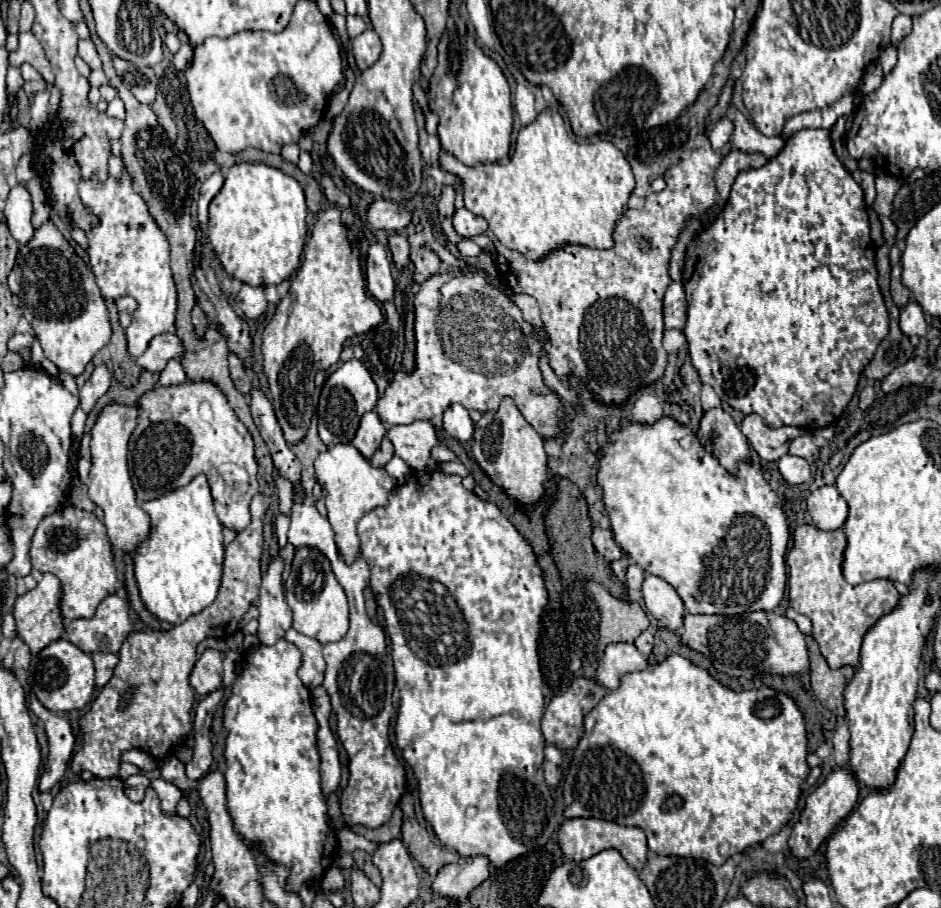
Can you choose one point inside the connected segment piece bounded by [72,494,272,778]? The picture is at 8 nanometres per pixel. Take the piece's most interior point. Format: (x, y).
(147, 704)

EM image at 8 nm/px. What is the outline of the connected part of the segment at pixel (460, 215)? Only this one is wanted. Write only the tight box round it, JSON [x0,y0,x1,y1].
[454,208,488,236]

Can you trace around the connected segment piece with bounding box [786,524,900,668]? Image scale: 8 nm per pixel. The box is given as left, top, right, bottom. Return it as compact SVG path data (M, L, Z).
M804 524L794 530L794 536L794 548L786 558L790 566L790 606L812 620L814 638L830 668L840 668L844 664L858 668L860 646L866 630L872 626L872 622L876 622L876 618L880 618L880 614L886 614L892 610L892 606L896 606L900 594L890 580L872 580L858 586L844 580L842 564L846 536L842 530L824 532Z

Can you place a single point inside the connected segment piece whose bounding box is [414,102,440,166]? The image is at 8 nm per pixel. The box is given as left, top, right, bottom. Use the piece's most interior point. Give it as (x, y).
(429, 146)

